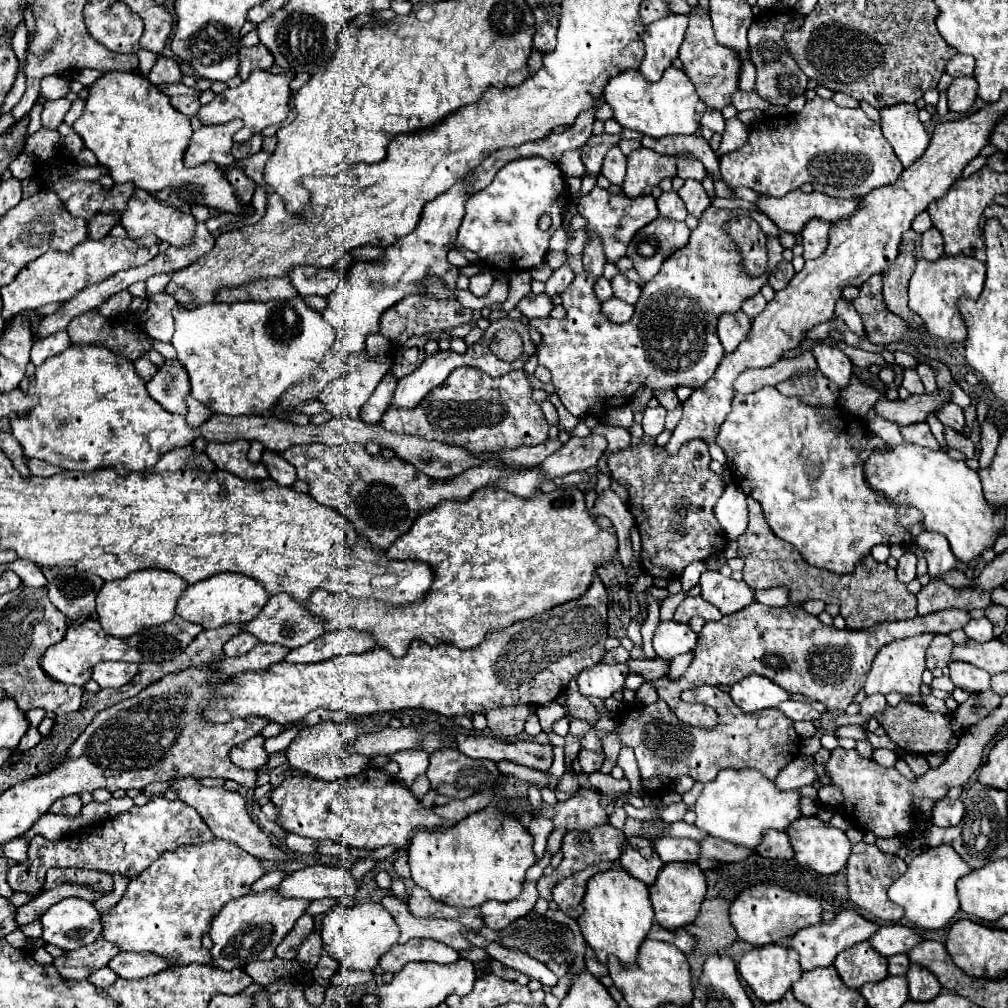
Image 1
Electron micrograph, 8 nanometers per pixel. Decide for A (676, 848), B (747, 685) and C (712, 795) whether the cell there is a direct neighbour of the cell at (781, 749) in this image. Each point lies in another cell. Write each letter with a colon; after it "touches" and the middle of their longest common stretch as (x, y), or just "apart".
A: apart
B: touches (745, 711)
C: touches (741, 768)

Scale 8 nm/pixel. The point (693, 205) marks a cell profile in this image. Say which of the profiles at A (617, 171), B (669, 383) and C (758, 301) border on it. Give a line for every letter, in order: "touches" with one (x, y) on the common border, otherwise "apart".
A: apart
B: touches (704, 211)
C: apart

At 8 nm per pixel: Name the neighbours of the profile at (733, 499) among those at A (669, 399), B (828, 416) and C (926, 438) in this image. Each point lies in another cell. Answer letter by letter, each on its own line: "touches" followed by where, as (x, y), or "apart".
A: apart
B: touches (740, 488)
C: apart

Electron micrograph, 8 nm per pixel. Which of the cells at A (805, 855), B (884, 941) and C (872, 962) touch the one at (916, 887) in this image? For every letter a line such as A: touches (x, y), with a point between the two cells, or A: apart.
A: apart
B: touches (916, 929)
C: apart

